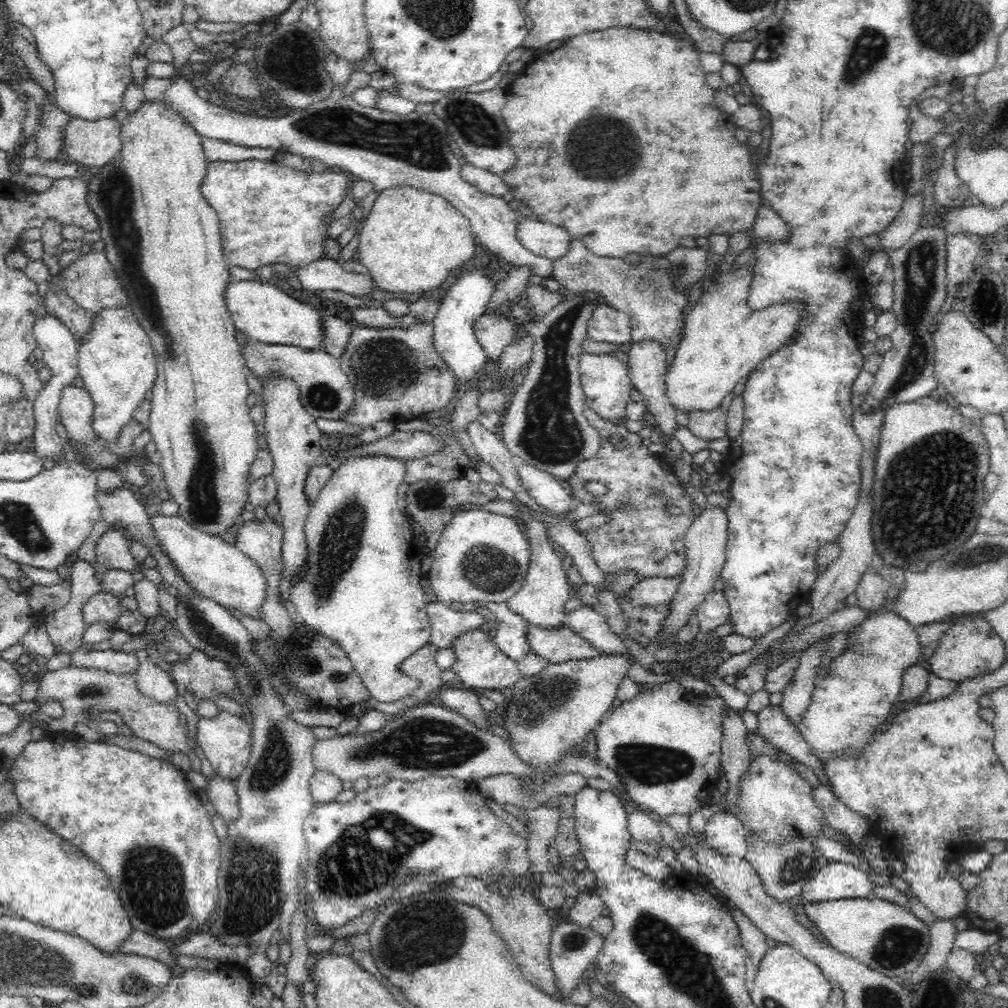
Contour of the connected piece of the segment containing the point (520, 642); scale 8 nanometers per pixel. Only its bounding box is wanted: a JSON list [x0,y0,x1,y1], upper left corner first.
[487,603,531,661]

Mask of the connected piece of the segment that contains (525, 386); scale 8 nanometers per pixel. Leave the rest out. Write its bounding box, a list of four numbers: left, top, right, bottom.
[503,292,606,482]

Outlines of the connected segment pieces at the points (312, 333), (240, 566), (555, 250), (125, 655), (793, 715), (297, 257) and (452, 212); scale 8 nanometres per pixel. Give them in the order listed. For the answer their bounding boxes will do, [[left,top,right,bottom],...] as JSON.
[[225,280,324,349],[152,514,268,620],[517,213,571,261],[69,648,139,674],[780,639,823,730],[201,159,352,271],[359,186,475,295]]

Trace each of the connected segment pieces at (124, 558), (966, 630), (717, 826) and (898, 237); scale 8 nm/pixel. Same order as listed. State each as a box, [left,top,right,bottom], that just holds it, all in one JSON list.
[[96,528,140,572],[928,618,1005,683],[703,810,748,857],[879,190,923,253]]

